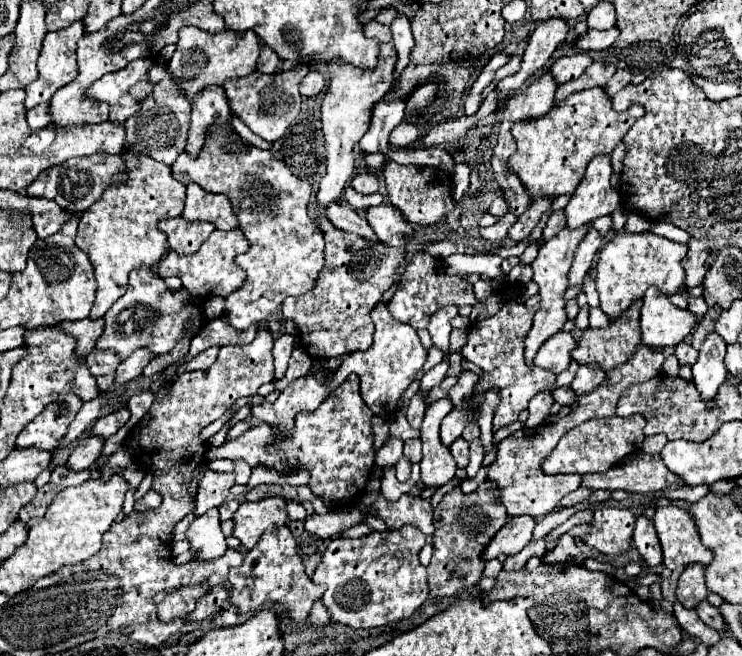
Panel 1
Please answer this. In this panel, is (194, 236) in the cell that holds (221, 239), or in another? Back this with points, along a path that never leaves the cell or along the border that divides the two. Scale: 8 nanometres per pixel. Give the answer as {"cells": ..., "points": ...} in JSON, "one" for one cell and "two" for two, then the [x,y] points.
{"cells":"two","points":[[169,251],[174,251],[180,256],[194,255],[215,229]]}

